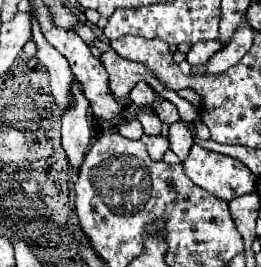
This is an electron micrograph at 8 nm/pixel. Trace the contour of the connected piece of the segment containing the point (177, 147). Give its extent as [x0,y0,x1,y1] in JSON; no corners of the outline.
[168,122,192,160]

